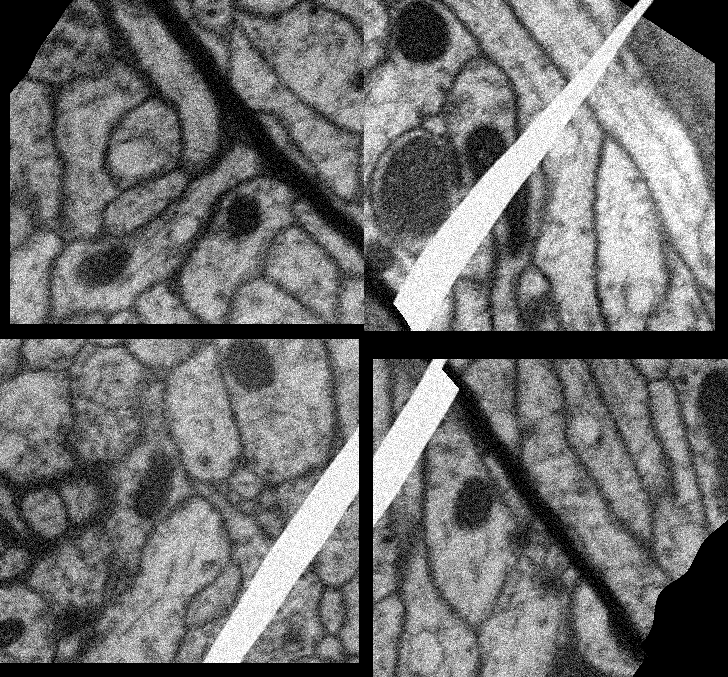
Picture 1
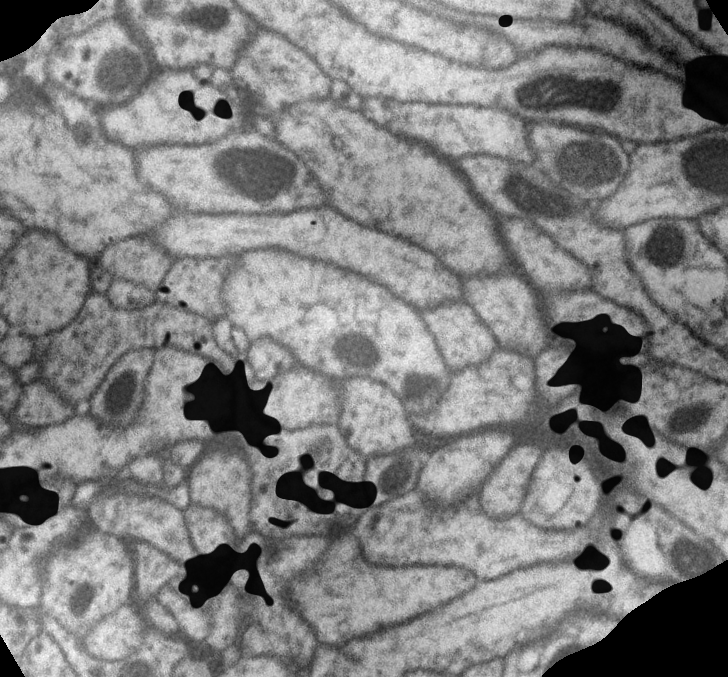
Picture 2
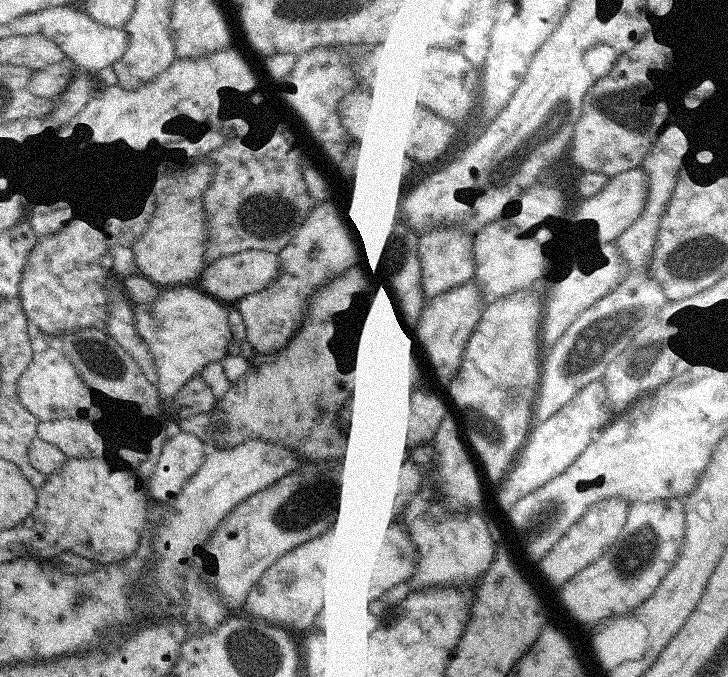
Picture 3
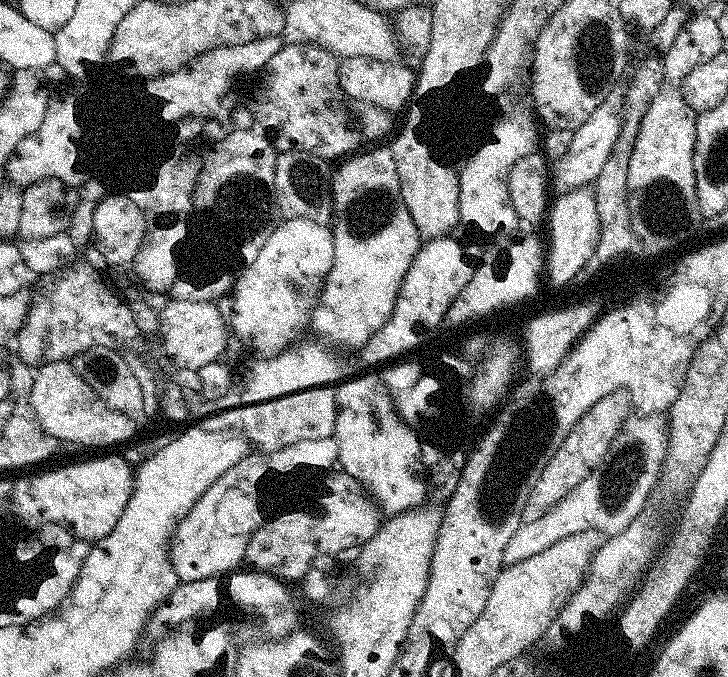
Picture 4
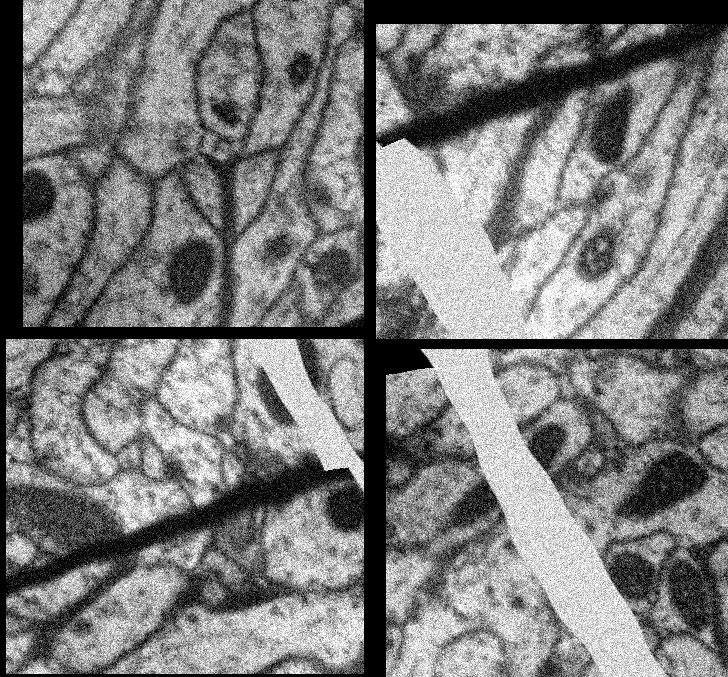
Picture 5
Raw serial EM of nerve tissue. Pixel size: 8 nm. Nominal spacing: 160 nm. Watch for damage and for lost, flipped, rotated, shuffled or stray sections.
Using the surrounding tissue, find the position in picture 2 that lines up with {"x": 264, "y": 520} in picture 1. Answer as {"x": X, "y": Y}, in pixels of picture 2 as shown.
{"x": 206, "y": 325}

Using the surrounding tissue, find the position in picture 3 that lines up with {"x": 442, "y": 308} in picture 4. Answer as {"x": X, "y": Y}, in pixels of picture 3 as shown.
{"x": 458, "y": 333}

